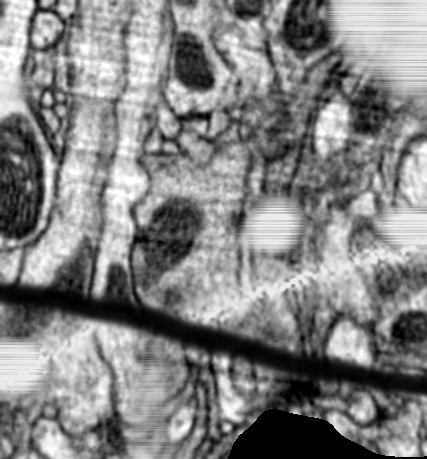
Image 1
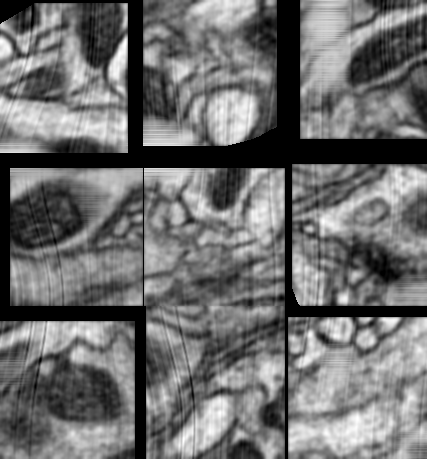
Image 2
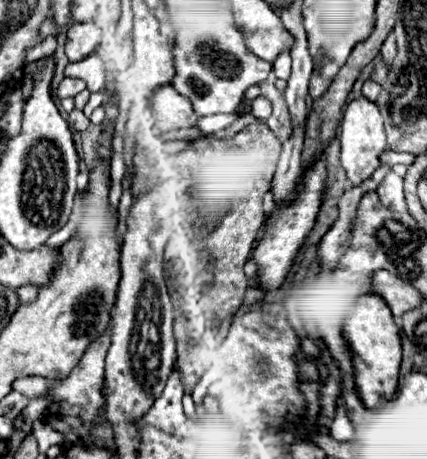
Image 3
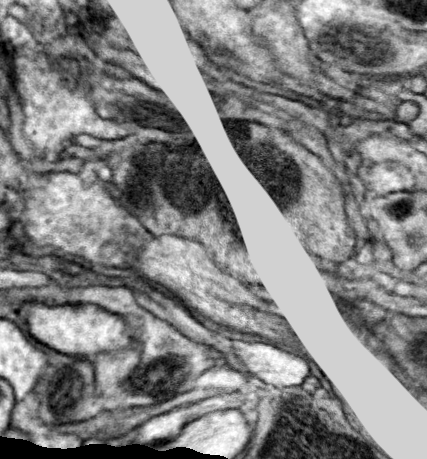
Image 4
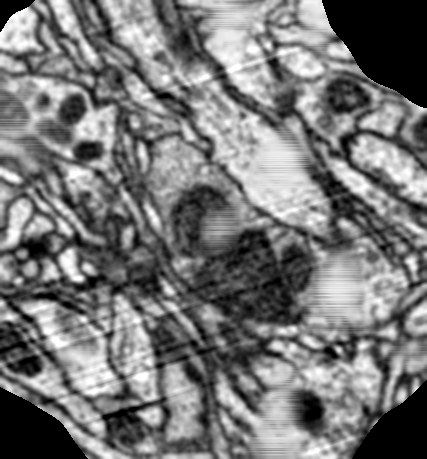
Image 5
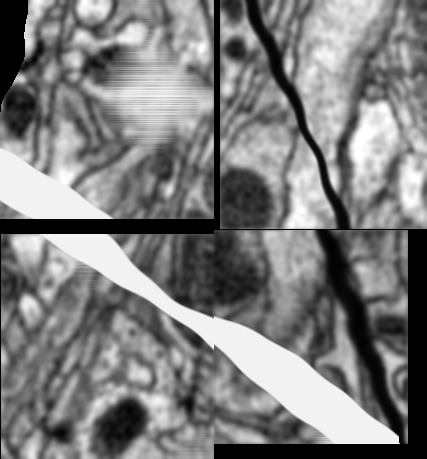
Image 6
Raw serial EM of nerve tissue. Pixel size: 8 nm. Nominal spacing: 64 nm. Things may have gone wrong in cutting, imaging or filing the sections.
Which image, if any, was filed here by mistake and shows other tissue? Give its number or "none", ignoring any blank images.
none

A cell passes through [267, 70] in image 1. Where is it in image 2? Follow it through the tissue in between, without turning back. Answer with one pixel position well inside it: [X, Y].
[265, 210]

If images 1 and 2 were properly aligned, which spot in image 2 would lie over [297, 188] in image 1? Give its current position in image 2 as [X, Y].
[154, 2]

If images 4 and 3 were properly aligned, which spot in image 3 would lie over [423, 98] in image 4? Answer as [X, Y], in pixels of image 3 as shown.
[87, 107]

